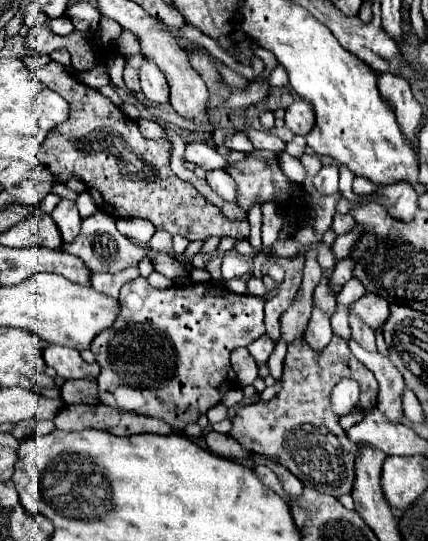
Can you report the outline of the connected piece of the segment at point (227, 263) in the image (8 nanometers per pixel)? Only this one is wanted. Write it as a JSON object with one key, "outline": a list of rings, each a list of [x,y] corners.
{"outline":[[[225,255],[222,259],[221,273],[224,280],[241,277],[248,273],[249,266],[241,256]]]}

